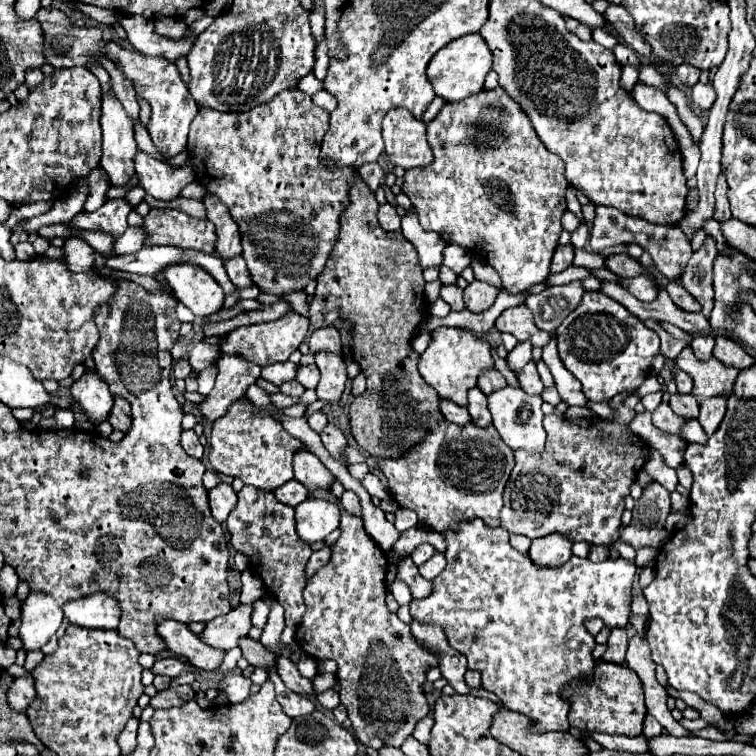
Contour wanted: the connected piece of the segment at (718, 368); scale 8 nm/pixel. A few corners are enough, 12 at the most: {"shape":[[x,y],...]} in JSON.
{"shape":[[685,346],[675,362],[691,374],[693,396],[731,396],[739,370]]}

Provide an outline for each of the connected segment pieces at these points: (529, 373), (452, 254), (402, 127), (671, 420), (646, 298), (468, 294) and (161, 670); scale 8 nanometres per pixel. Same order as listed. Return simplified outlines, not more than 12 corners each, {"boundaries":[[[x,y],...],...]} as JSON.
{"boundaries":[[[535,362],[517,374],[521,388],[527,394],[545,390]],[[447,244],[443,264],[461,274],[471,254],[457,244]],[[405,108],[383,118],[385,152],[395,166],[433,160],[425,122]],[[667,402],[653,412],[659,430],[681,434],[685,418],[677,416]],[[649,276],[617,278],[635,298],[651,302],[657,288]],[[473,280],[463,290],[467,310],[491,308],[499,288]],[[159,658],[155,674],[177,678],[191,664],[181,658]]]}

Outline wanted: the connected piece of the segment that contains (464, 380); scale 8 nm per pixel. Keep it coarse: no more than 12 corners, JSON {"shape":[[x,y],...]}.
{"shape":[[463,328],[433,330],[419,372],[441,398],[467,392],[495,364]]}

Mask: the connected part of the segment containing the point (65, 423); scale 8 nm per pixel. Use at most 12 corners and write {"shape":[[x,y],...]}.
{"shape":[[56,409],[58,429],[73,428],[74,414],[70,409]]}

